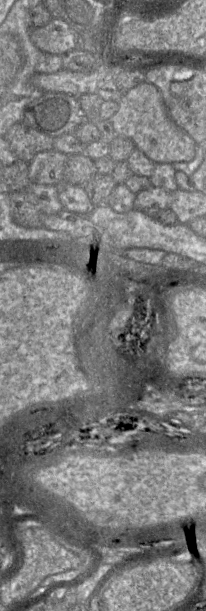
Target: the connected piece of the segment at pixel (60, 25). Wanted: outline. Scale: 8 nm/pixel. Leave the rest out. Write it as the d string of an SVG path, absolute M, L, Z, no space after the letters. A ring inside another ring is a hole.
M52 18L47 25L32 28L30 39L45 54L64 55L77 48L77 32L61 18Z

